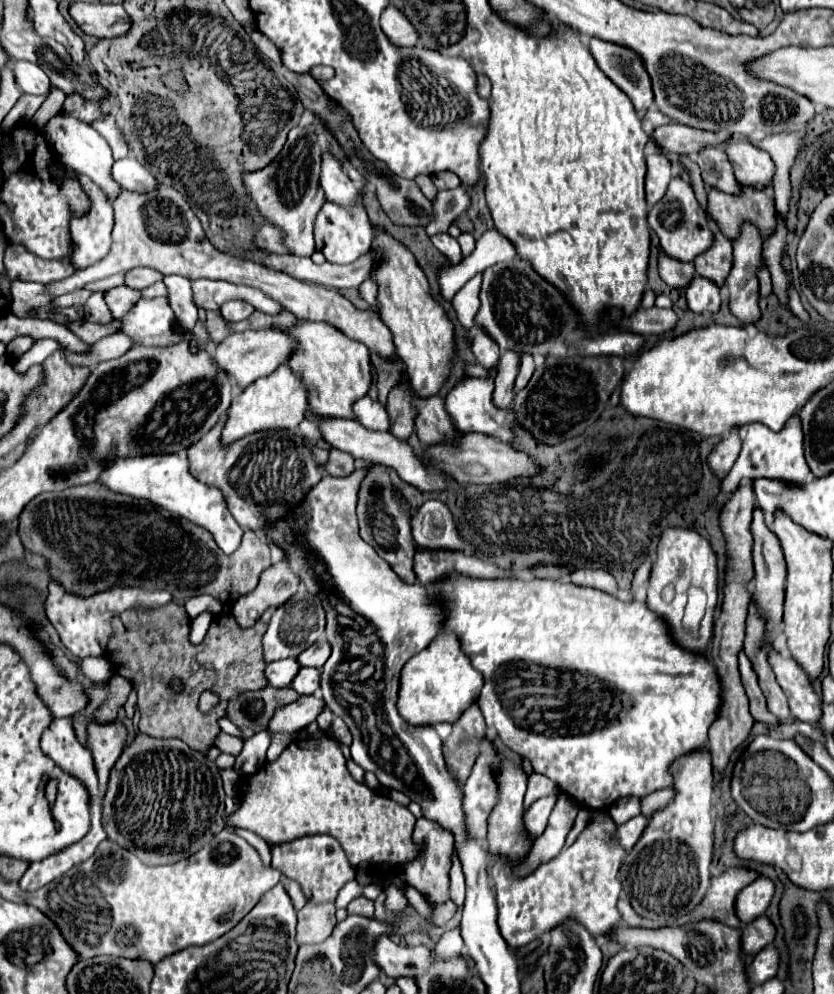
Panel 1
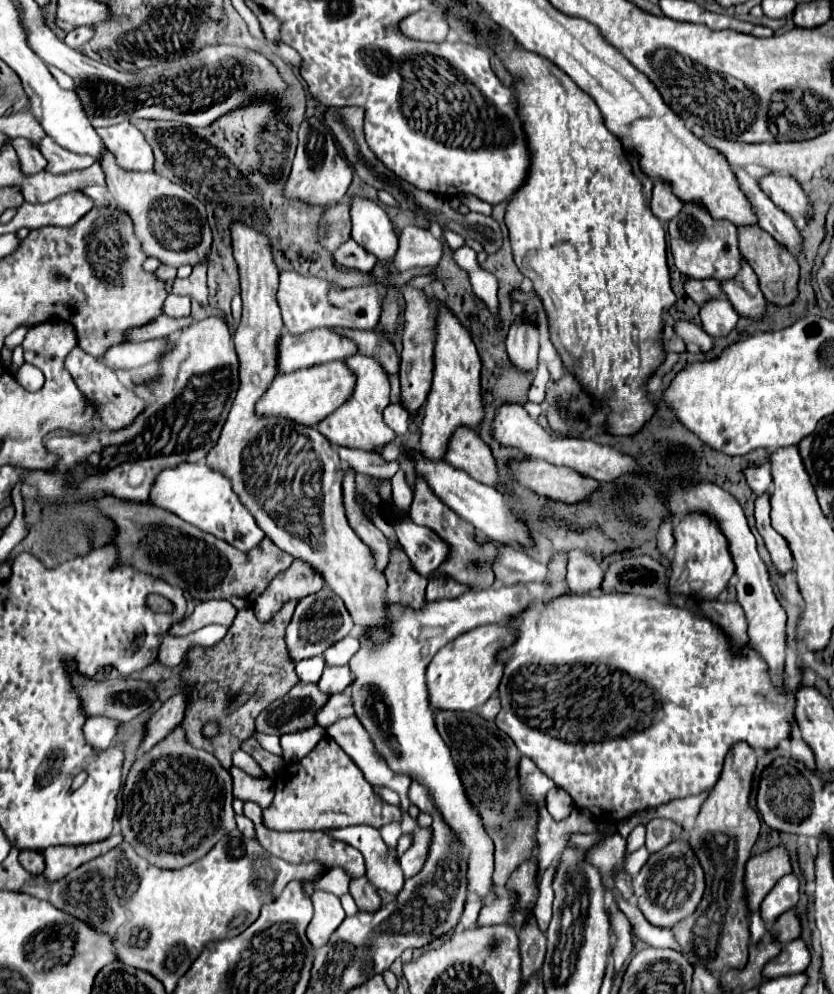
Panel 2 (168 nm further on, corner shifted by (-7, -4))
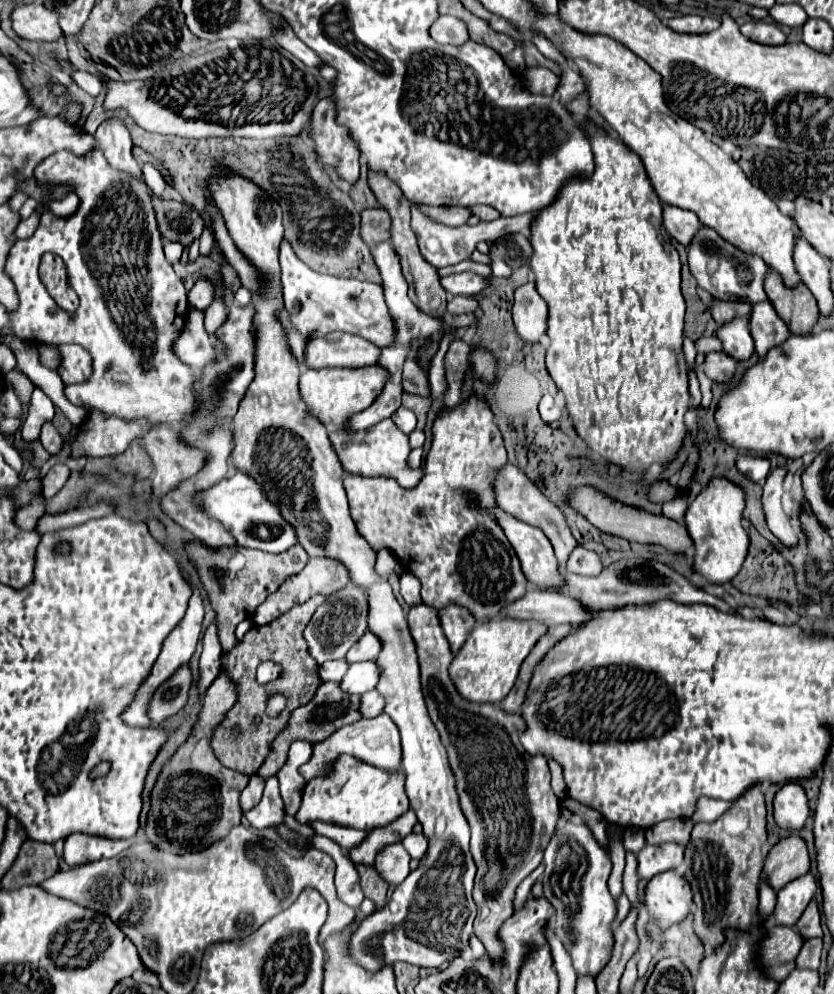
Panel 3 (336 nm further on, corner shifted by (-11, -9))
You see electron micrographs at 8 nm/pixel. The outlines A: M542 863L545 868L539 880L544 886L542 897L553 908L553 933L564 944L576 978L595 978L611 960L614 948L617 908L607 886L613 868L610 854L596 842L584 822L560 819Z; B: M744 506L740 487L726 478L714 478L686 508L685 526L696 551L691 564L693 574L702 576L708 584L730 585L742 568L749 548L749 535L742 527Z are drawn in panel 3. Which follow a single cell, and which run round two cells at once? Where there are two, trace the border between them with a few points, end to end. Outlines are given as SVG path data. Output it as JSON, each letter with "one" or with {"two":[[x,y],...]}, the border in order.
{"A":"one","B":"one"}

